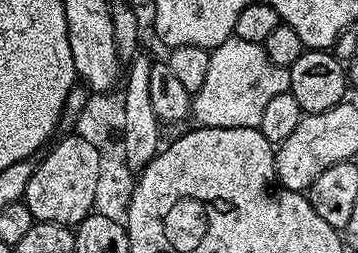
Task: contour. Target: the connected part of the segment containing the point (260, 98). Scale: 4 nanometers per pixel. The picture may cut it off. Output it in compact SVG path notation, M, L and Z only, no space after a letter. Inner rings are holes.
M233 34L222 46L211 49L210 70L206 82L193 95L191 119L201 128L259 128L262 114L274 94L290 89L290 74L270 62L263 44L244 42Z

